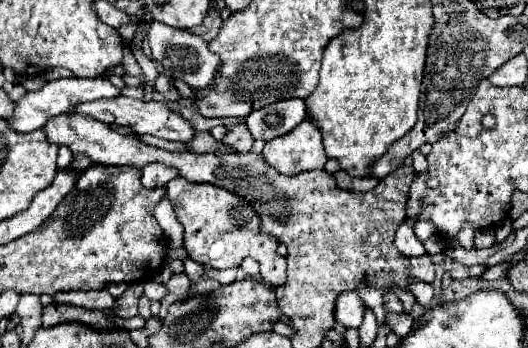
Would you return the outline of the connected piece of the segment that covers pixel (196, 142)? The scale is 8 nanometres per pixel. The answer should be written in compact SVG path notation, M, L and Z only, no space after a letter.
M207 131L205 133L199 133L197 139L193 139L193 143L189 143L187 147L191 147L193 153L211 153L211 155L217 155L217 157L235 155L237 153L235 147L229 147L227 143L213 139L213 135L207 133Z

